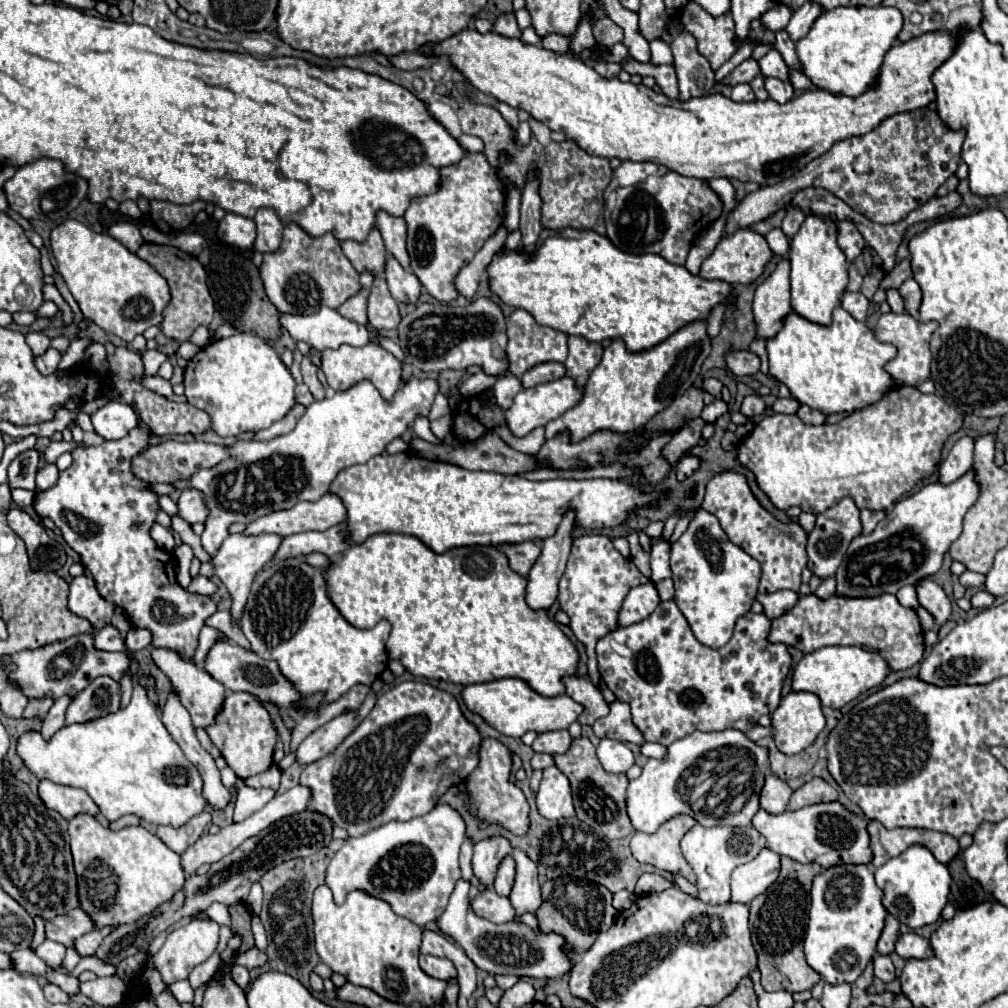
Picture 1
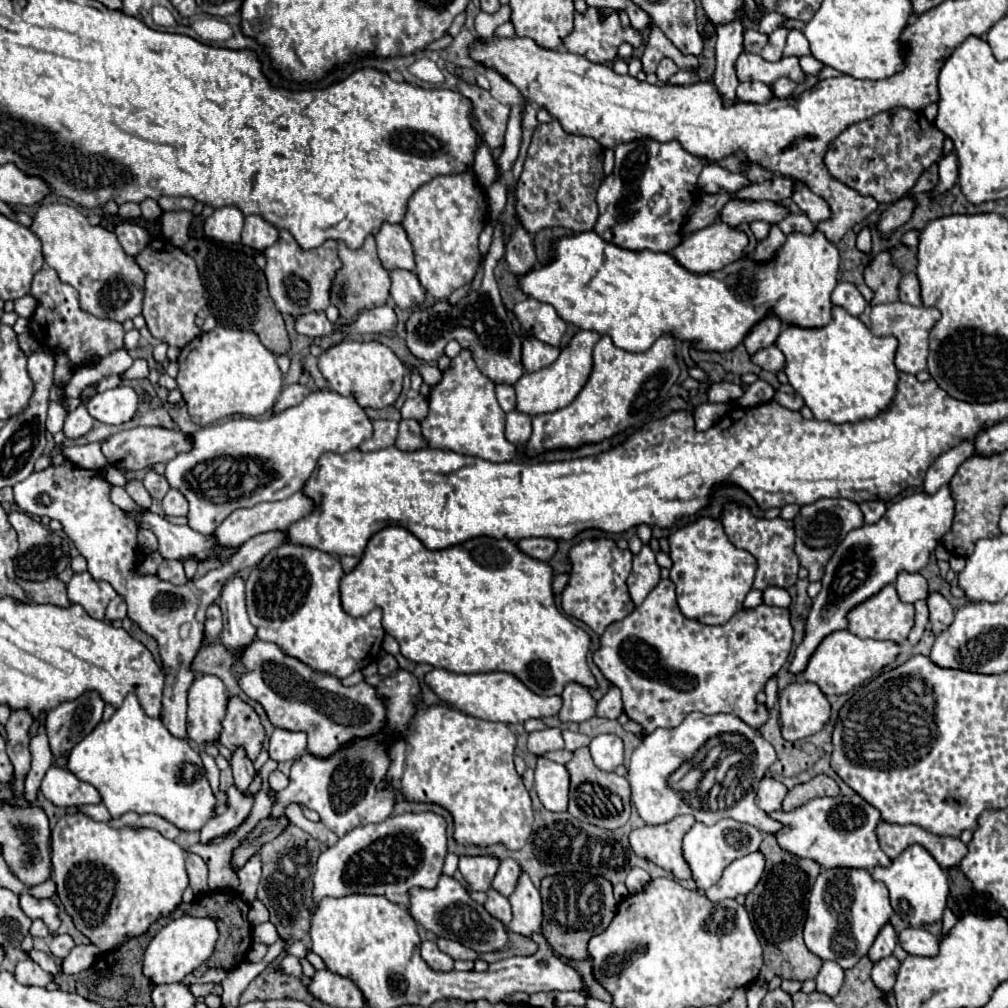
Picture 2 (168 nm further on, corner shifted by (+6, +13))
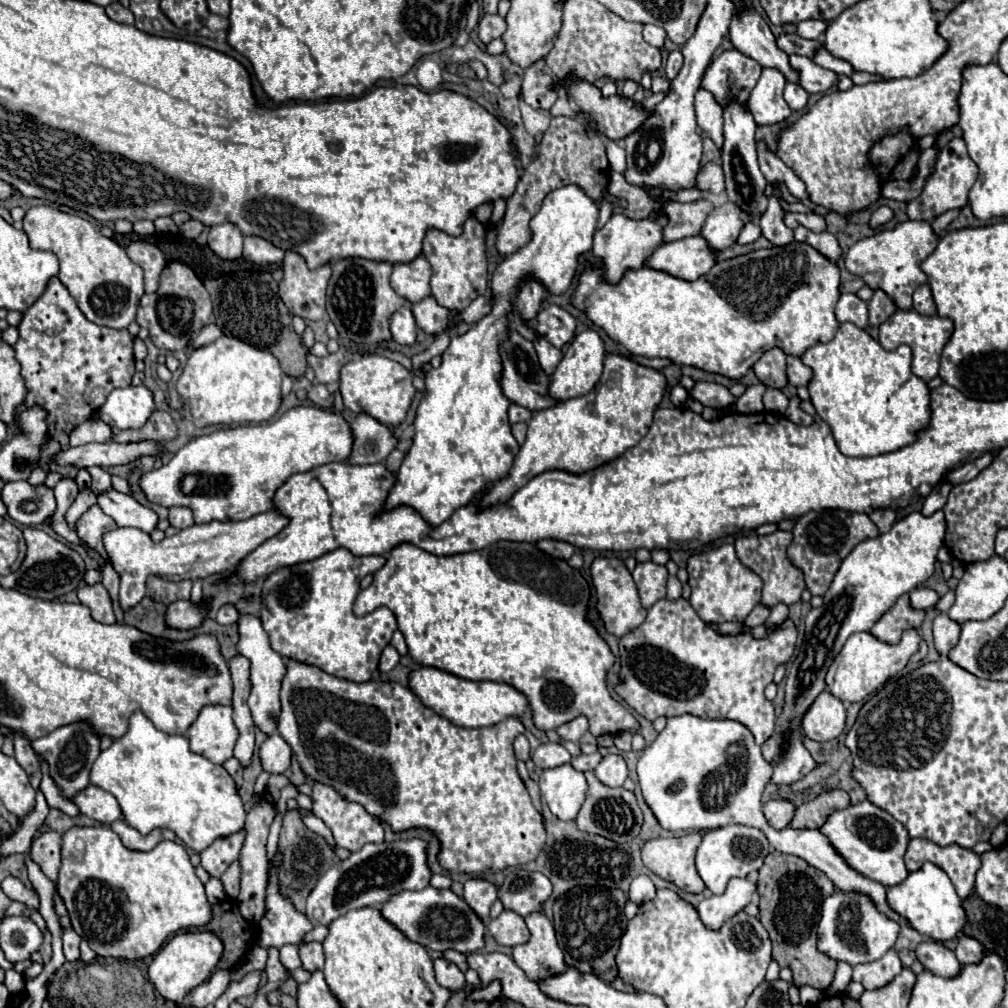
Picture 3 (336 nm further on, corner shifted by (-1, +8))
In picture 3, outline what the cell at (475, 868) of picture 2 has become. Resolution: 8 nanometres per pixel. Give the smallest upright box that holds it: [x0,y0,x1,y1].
[464,878,498,924]

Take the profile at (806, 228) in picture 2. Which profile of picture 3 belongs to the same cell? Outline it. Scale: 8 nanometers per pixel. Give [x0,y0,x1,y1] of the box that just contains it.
[794,226,842,262]

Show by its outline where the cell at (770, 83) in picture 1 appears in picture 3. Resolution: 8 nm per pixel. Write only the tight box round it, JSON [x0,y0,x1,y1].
[784,84,808,110]

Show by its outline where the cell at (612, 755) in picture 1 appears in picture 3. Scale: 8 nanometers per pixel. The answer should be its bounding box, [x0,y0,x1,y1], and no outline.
[594,754,628,788]

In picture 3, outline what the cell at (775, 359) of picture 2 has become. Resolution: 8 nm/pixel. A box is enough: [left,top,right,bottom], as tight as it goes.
[788,356,812,386]

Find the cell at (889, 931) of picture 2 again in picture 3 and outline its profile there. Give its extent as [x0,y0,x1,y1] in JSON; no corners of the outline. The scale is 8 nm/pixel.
[852,950,902,990]

